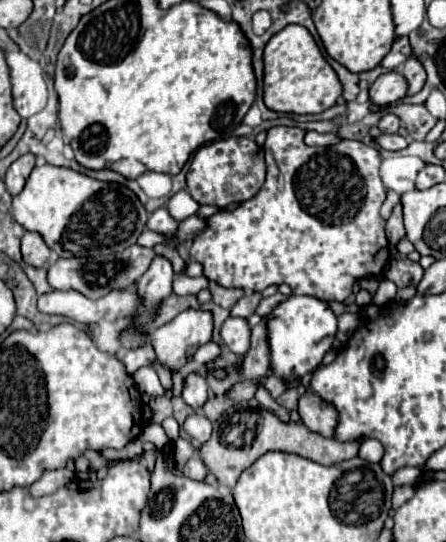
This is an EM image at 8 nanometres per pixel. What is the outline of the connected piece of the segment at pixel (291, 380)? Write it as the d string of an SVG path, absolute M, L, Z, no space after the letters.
M290 295L266 317L266 329L270 347L270 373L286 381L286 387L290 389L296 387L306 373L312 373L330 351L338 333L338 315L326 301L318 297Z

